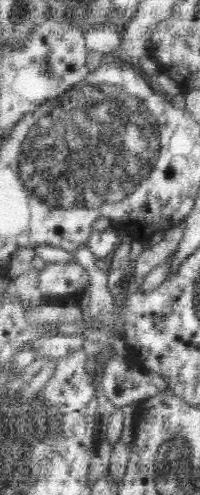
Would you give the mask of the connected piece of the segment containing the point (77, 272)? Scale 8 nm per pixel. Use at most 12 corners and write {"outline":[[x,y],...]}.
{"outline":[[45,262],[44,299],[79,295],[89,282],[77,262]]}

